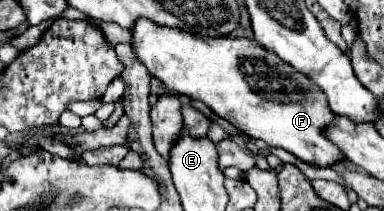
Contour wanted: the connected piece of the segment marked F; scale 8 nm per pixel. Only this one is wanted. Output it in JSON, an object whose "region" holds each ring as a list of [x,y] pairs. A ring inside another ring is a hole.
{"region":[[[141,18],[133,30],[133,48],[147,70],[171,92],[201,100],[243,134],[263,140],[273,148],[283,148],[299,160],[319,168],[333,166],[345,158],[323,134],[335,120],[323,90],[309,76],[285,64],[275,52],[265,50],[255,40],[231,36],[201,38],[185,30],[155,26],[155,22]],[[249,68],[251,86],[243,74],[249,72]]]}

